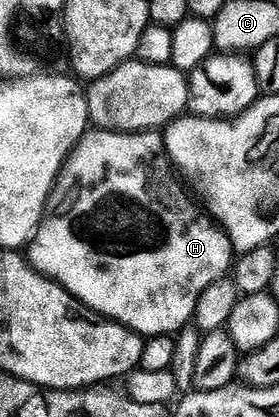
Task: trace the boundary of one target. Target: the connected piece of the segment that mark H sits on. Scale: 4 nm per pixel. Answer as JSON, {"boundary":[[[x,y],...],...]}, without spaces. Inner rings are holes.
{"boundary":[[[95,128],[84,134],[81,141],[79,141],[77,147],[78,158],[80,162],[80,174],[79,179],[75,182],[75,186],[79,190],[84,190],[80,192],[79,199],[71,206],[71,214],[75,217],[75,222],[44,221],[35,236],[35,241],[30,243],[29,246],[29,251],[31,250],[31,254],[29,253],[31,265],[39,273],[47,278],[52,278],[54,282],[66,288],[74,298],[81,300],[90,310],[104,314],[107,318],[115,319],[122,326],[128,326],[130,330],[135,331],[140,336],[178,335],[178,330],[186,322],[190,323],[194,319],[197,300],[201,300],[201,296],[205,290],[214,284],[214,282],[224,281],[232,273],[233,257],[231,258],[231,254],[233,255],[233,247],[231,238],[223,230],[222,226],[201,213],[200,203],[189,193],[188,187],[181,181],[180,175],[171,161],[171,157],[167,154],[165,138],[162,133],[121,134],[114,130]],[[55,242],[59,242],[60,250],[55,250]]]}

